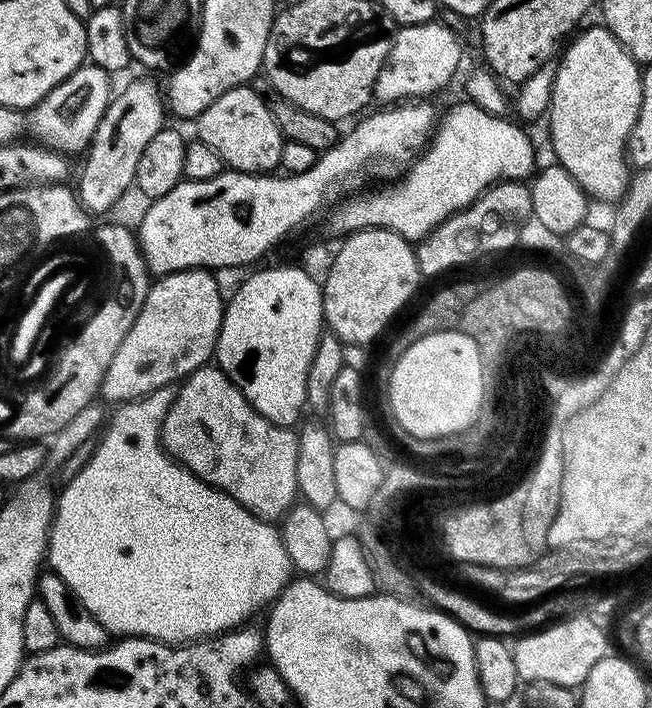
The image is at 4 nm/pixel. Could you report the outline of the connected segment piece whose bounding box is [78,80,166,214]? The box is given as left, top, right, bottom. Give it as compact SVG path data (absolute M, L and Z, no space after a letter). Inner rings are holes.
M132 80L108 101L106 114L102 114L102 122L98 122L98 130L94 130L94 138L83 157L78 195L85 212L107 214L126 188L136 182L138 158L142 158L142 150L146 150L154 134L166 127L164 116L166 100L161 85L159 88L152 80Z

